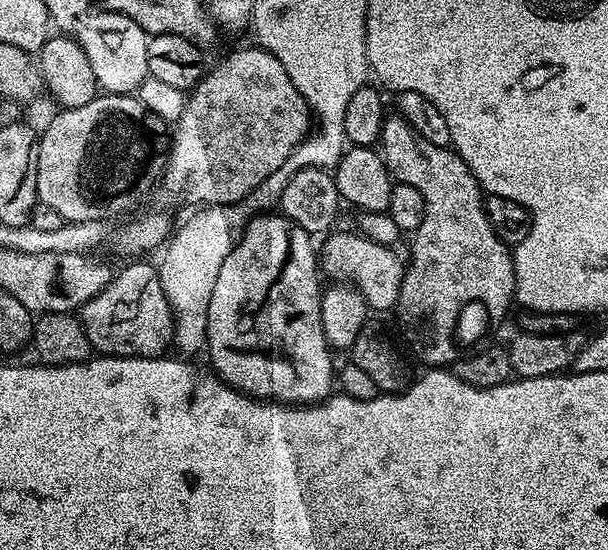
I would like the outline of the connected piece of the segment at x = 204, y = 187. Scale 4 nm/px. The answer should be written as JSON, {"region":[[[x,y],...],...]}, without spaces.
{"region":[[[255,48],[256,50],[236,50],[221,66],[216,66],[207,71],[200,83],[187,95],[184,111],[182,116],[174,124],[174,133],[170,138],[170,149],[168,151],[168,162],[164,165],[162,175],[162,190],[164,186],[164,194],[168,198],[173,198],[176,202],[196,202],[197,207],[202,206],[231,206],[240,204],[245,201],[251,190],[256,190],[271,174],[274,176],[280,174],[282,164],[286,160],[286,156],[290,156],[290,152],[294,152],[294,148],[299,142],[304,141],[308,137],[314,126],[314,119],[311,110],[309,110],[306,100],[298,92],[298,88],[294,88],[294,84],[290,80],[290,76],[286,76],[286,68],[282,68],[282,64],[278,64],[278,60],[269,50],[263,48]]]}

